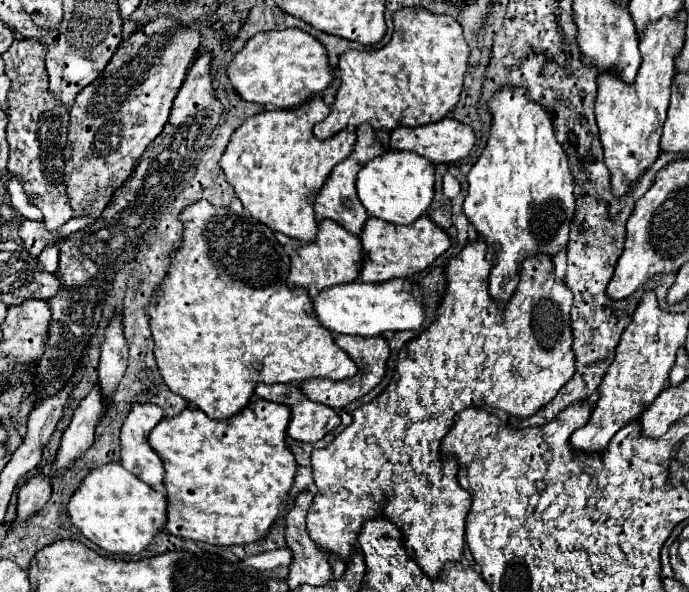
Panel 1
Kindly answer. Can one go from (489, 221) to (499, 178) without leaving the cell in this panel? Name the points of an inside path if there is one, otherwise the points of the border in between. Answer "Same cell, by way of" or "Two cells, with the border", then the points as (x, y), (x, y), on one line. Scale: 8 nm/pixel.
Same cell, by way of (490, 192)

